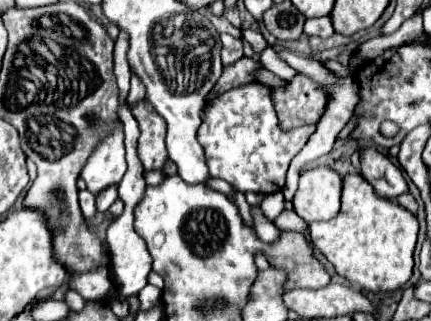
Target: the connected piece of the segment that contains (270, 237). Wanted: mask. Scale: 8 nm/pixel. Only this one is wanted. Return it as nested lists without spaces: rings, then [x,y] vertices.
[[[251,208],[251,214],[253,214],[253,220],[255,220],[255,232],[257,232],[257,238],[259,238],[261,242],[275,242],[275,240],[279,240],[281,230],[279,230],[273,222],[265,220],[259,208]]]

